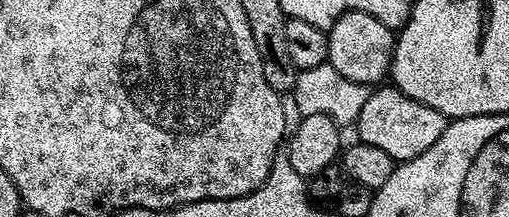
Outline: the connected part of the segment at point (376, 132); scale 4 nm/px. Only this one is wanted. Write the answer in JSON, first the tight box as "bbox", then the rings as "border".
{"bbox":[354,86,446,162],"border":[[[395,86],[377,87],[369,94],[362,112],[354,123],[359,143],[378,146],[378,150],[386,150],[390,158],[403,162],[430,150],[438,138],[442,138],[446,117],[438,110],[426,106],[422,102],[414,102],[406,94],[402,94]]]}

